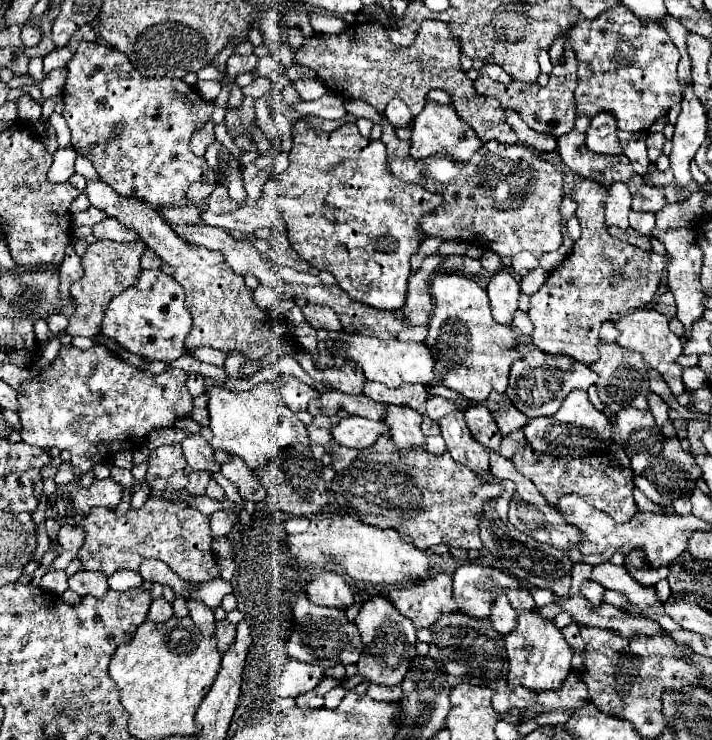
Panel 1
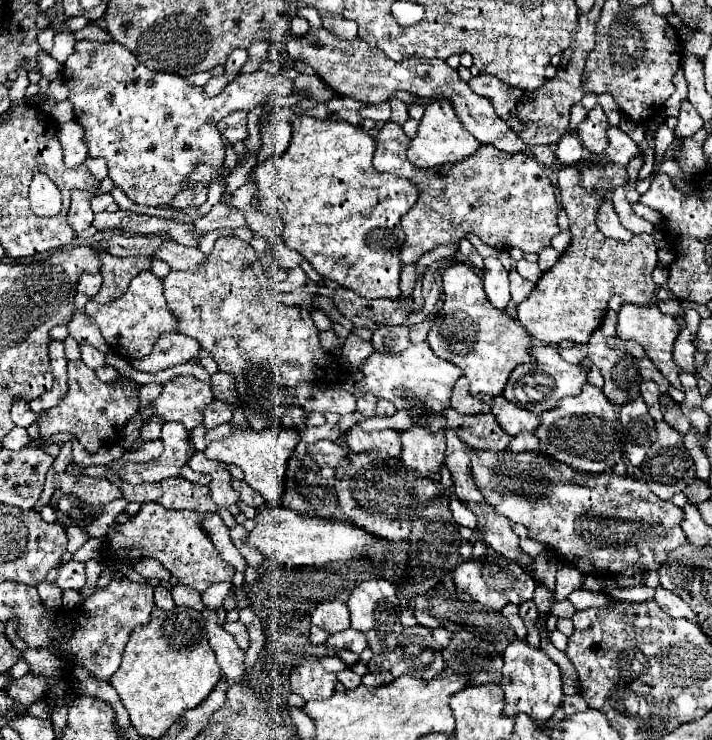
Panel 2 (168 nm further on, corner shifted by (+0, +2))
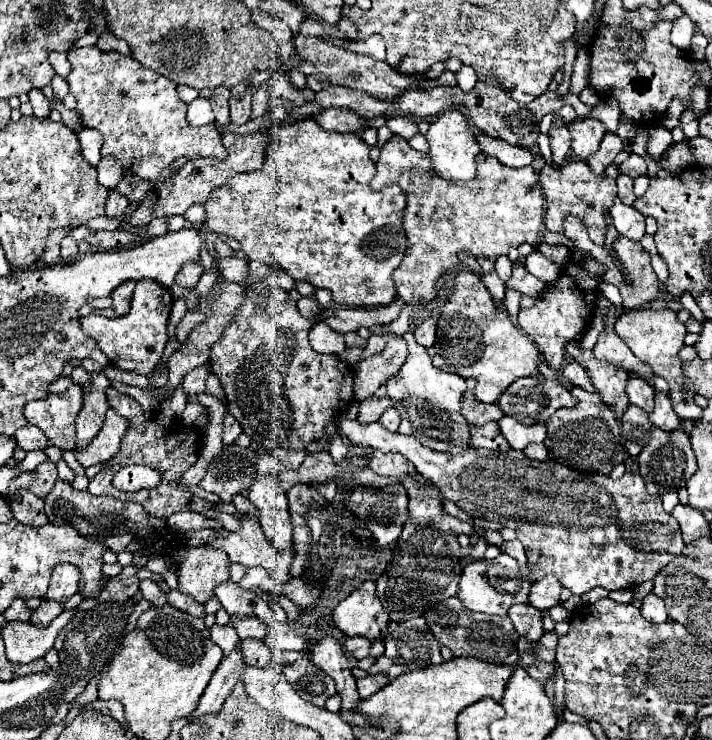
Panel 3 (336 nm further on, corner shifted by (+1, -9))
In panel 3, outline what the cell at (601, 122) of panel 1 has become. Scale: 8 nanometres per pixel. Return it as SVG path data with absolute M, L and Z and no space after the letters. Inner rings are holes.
M594 118L574 122L568 130L572 134L572 150L580 160L588 160L590 156L594 156L594 152L598 152L600 148L602 136L606 134L604 124Z

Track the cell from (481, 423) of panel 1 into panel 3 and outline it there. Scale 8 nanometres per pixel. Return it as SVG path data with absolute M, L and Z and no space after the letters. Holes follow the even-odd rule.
M486 422L482 426L470 426L470 446L472 448L488 448L494 452L506 452L510 446L506 444L504 436L496 422Z

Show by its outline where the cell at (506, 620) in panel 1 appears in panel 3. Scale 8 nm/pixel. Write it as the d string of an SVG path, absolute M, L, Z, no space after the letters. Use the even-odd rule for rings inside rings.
M520 604L520 606L510 606L508 616L520 636L524 636L528 642L538 642L540 636L544 634L542 630L542 612L536 610L530 604Z

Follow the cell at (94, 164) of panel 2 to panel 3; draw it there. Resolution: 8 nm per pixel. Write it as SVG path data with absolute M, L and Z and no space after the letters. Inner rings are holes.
M102 158L96 170L98 170L98 184L102 184L108 190L114 190L122 180L122 166L114 158Z

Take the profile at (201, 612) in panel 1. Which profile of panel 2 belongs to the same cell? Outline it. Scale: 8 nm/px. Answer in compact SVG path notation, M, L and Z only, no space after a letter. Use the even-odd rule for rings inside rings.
M207 609L205 611L205 621L207 621L207 635L209 635L209 645L217 655L217 663L221 667L223 677L229 681L241 683L247 679L245 673L245 651L237 647L235 639L217 623L215 611Z

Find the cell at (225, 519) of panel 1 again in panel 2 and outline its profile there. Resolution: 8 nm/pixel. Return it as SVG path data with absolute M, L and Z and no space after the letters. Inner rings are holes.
M197 451L189 459L189 467L193 471L199 471L199 473L205 473L211 477L209 489L221 509L229 509L239 501L239 493L235 493L235 489L231 487L231 473L227 469L227 463L207 459L207 455L203 451Z

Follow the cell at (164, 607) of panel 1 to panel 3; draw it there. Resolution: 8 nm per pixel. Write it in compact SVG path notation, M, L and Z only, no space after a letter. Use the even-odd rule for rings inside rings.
M142 580L142 582L140 582L140 592L142 592L142 596L144 596L152 606L156 606L156 608L166 606L166 594L158 588L156 582L152 582L152 580Z

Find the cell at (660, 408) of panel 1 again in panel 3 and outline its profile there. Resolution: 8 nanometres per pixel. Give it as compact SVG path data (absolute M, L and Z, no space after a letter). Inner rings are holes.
M630 378L628 386L626 386L630 404L640 406L646 414L650 414L654 410L654 388L642 380L642 378Z

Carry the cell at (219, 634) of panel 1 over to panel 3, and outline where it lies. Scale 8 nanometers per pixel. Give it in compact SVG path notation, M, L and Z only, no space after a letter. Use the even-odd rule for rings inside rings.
M242 640L238 644L238 650L244 658L244 662L254 664L254 666L268 666L272 660L272 652L266 644L266 640Z

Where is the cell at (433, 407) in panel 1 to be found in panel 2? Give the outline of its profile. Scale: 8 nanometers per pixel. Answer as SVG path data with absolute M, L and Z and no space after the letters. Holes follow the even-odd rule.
M461 377L453 389L451 395L451 407L463 415L475 415L475 413L489 413L491 411L491 395L479 393L479 395L471 395L469 393L469 381L465 377Z

